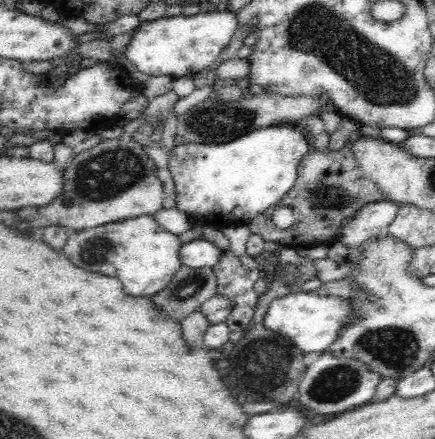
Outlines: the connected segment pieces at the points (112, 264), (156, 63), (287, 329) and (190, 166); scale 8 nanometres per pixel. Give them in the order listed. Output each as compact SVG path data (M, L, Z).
M138 216L96 228L70 231L62 251L74 266L82 270L117 278L126 296L149 297L161 291L180 268L180 247L176 235L158 228L150 216Z
M205 8L199 14L193 15L192 18L186 18L186 16L180 14L172 16L172 18L164 17L150 22L139 22L133 28L130 42L126 44L121 53L138 72L148 74L148 76L179 77L184 76L187 72L196 74L202 68L210 66L218 58L218 54L222 52L222 48L230 43L230 37L234 34L236 26L237 20L234 18L234 14L226 14L226 10L212 11L212 14L206 14Z
M314 291L286 294L271 300L264 311L261 325L268 332L285 338L294 348L308 357L319 355L340 335L341 328L353 319L356 313L348 300L338 296L322 296Z
M296 128L253 129L225 143L196 144L194 142L174 145L168 154L166 168L169 170L174 191L173 208L187 214L192 224L202 222L212 228L224 229L231 225L247 224L256 215L275 205L293 188L298 163L308 152L308 143Z

